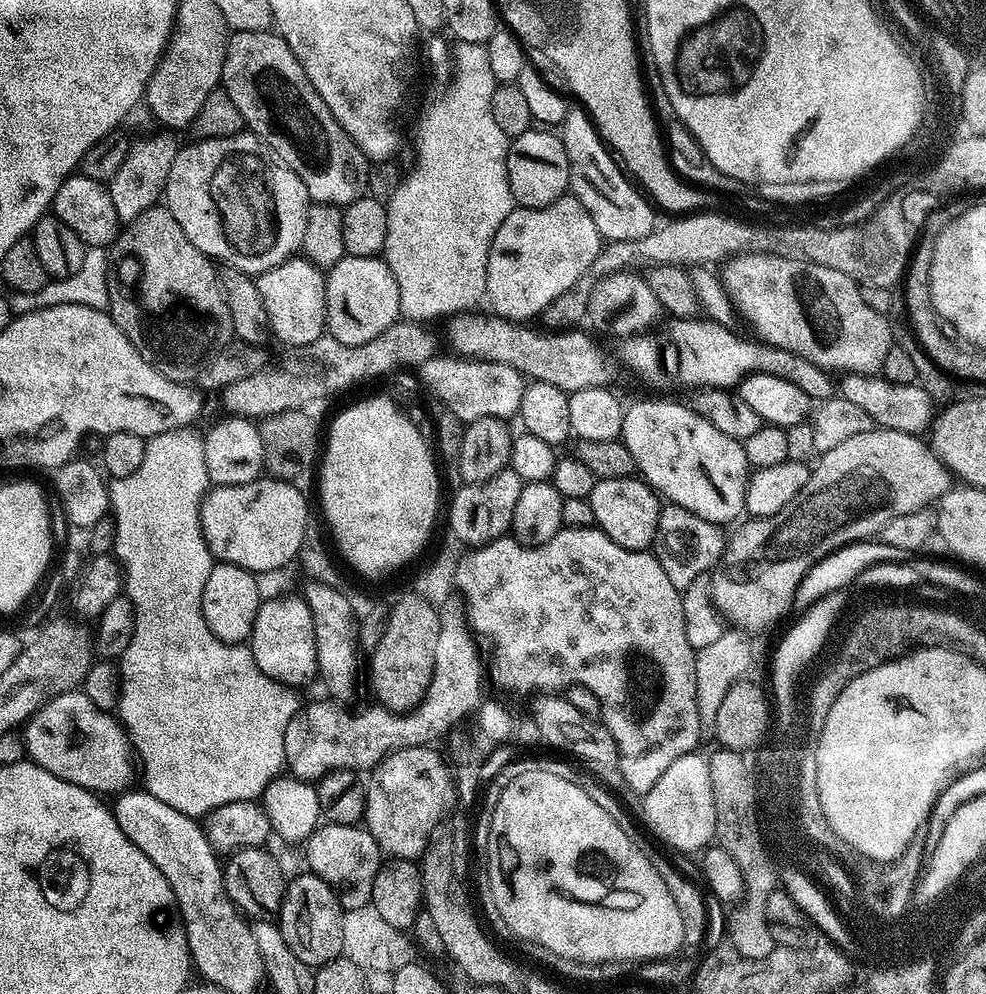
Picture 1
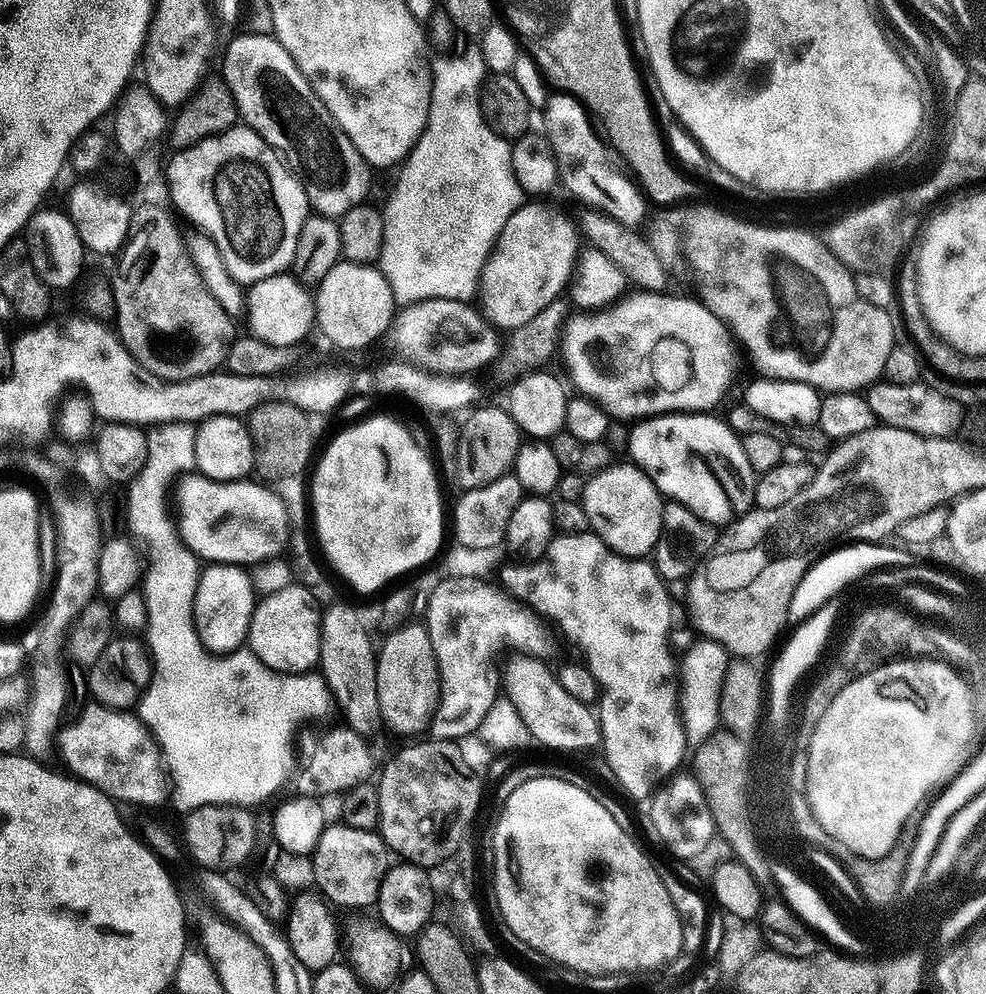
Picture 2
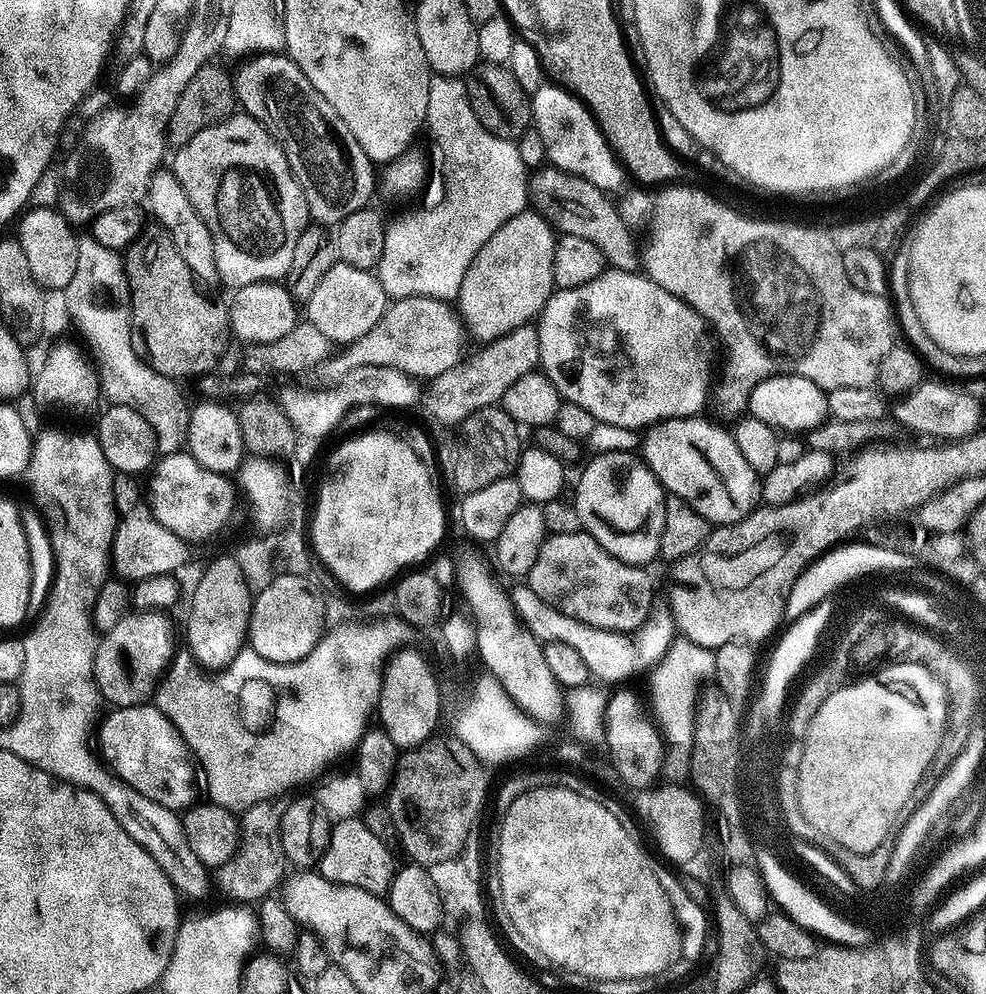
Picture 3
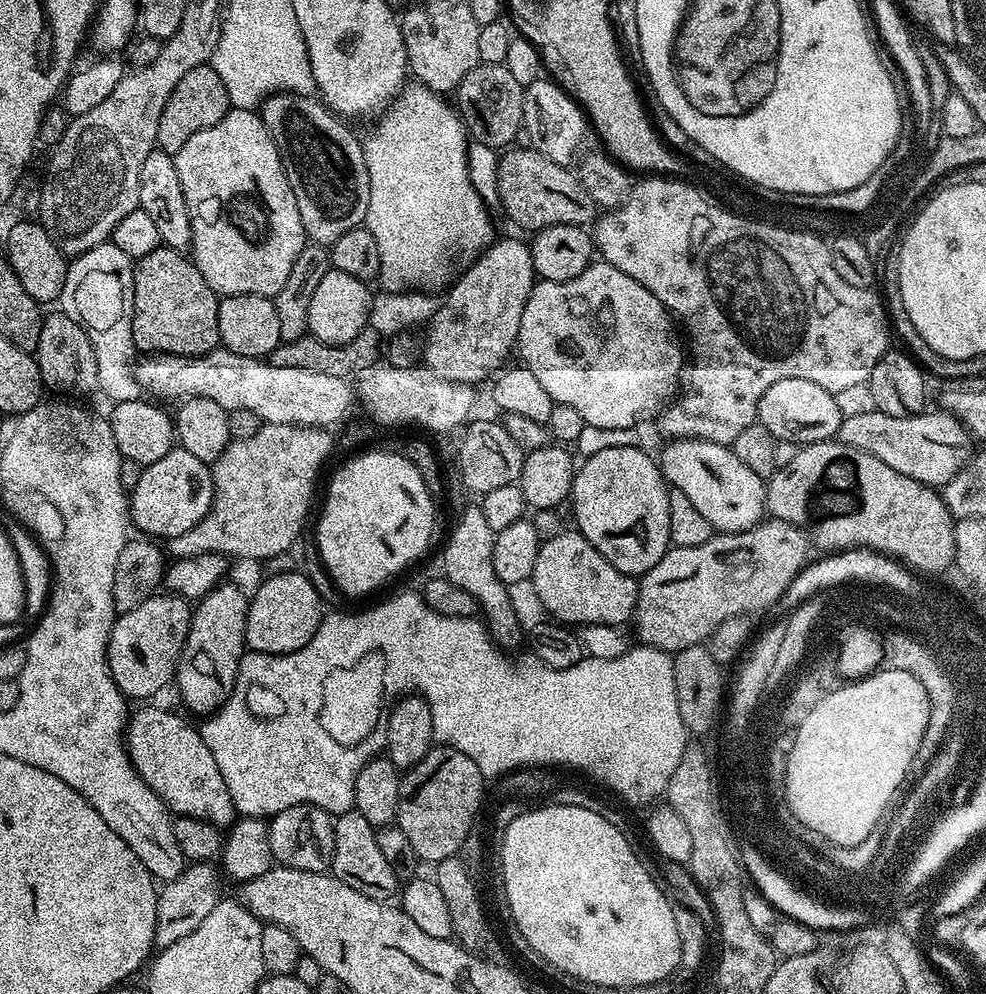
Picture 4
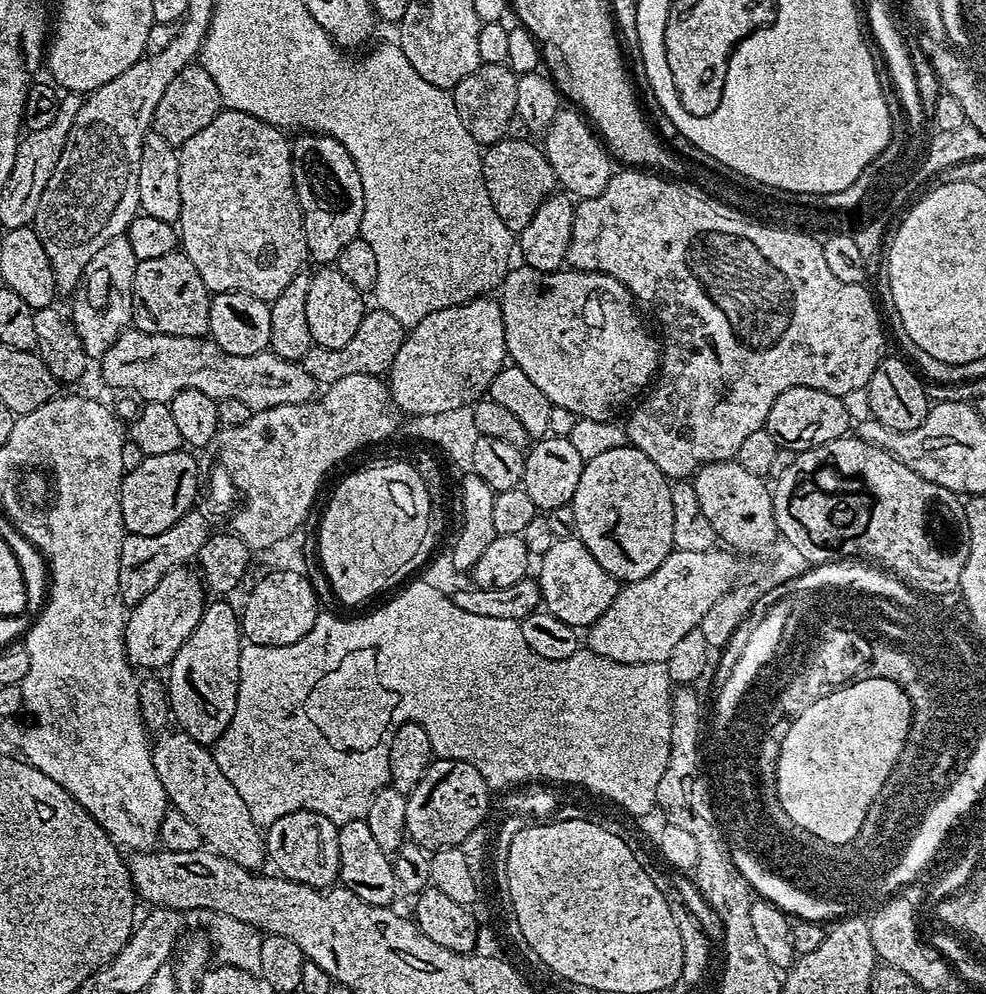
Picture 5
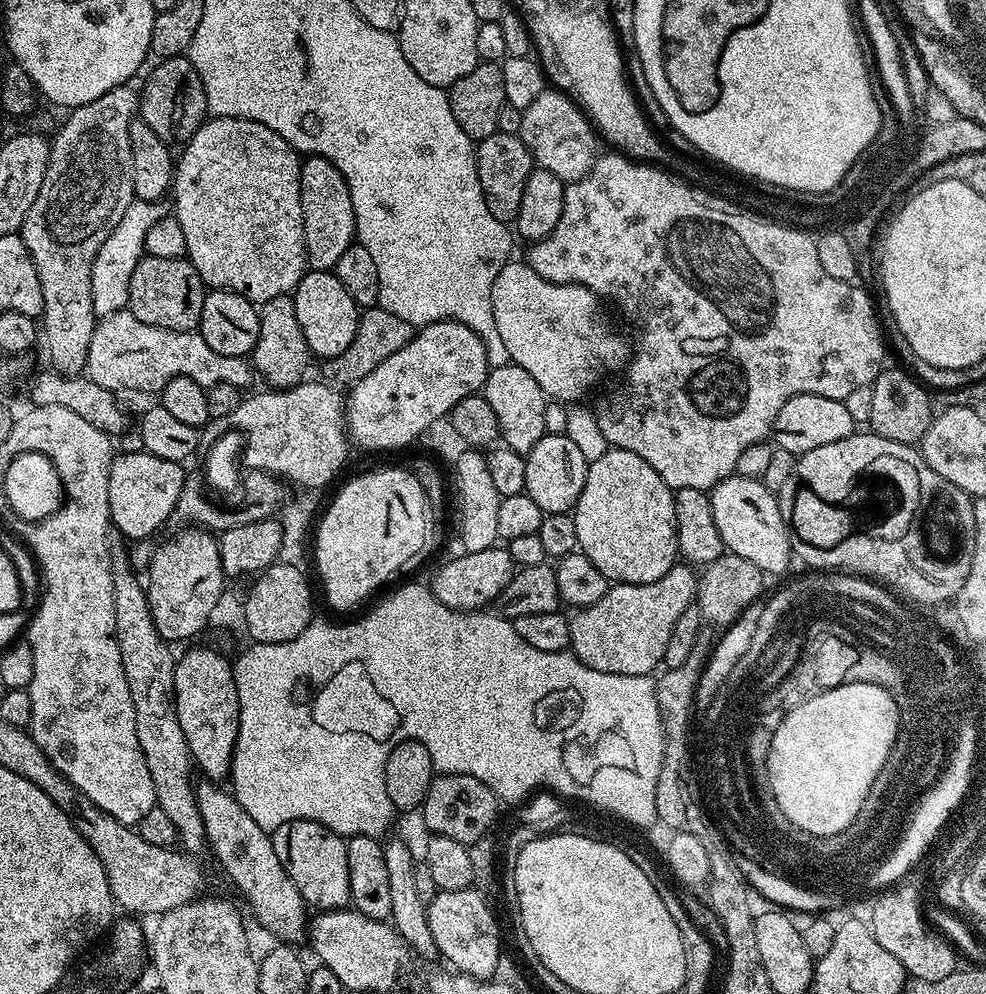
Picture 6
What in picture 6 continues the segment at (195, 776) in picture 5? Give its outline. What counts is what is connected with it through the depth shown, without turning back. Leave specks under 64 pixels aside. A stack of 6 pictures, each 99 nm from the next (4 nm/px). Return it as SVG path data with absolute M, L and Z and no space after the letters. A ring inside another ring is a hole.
M216 782L203 783L197 783L195 789L207 847L212 847L221 870L236 883L237 890L244 895L253 918L266 931L273 932L277 941L299 945L299 940L303 936L305 939L309 931L310 912L302 894L298 894L298 886L294 886L290 874L286 874L286 870L278 862L271 835L264 832L262 826L258 826L258 822L254 822L250 814L246 814L246 810L242 810L242 806L227 787Z

